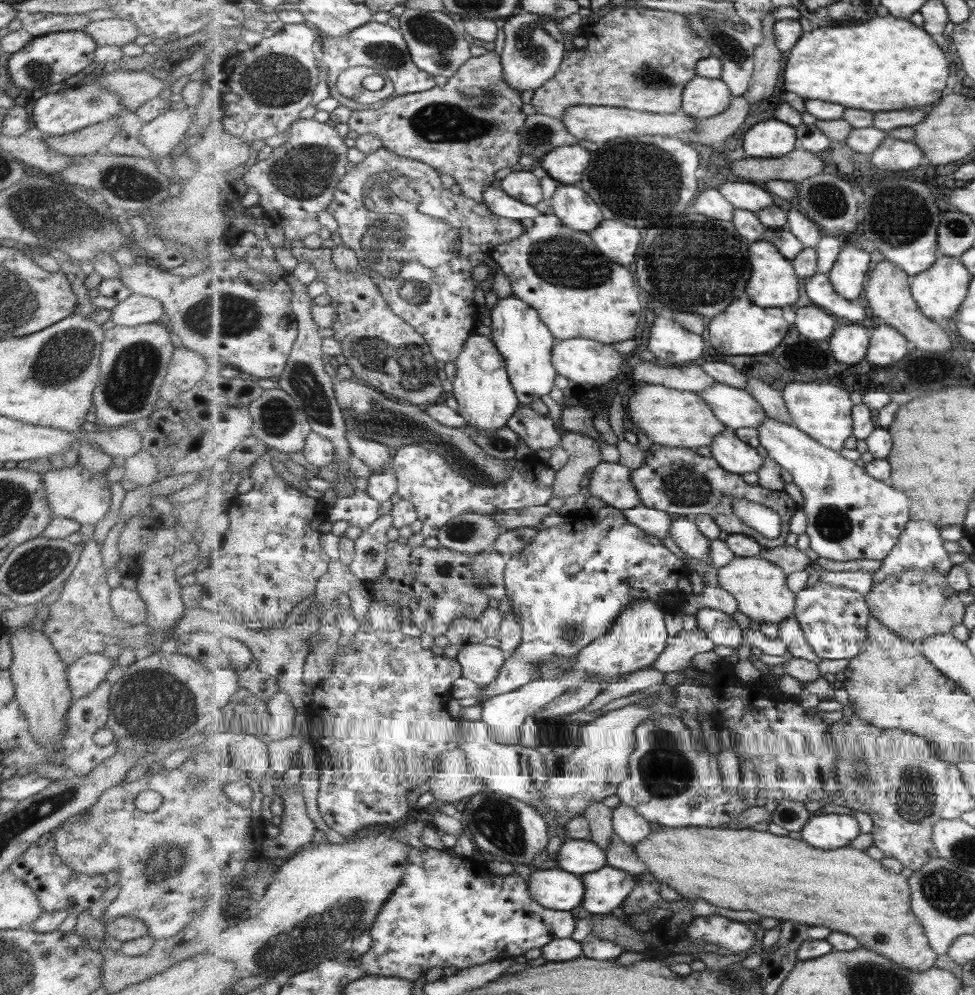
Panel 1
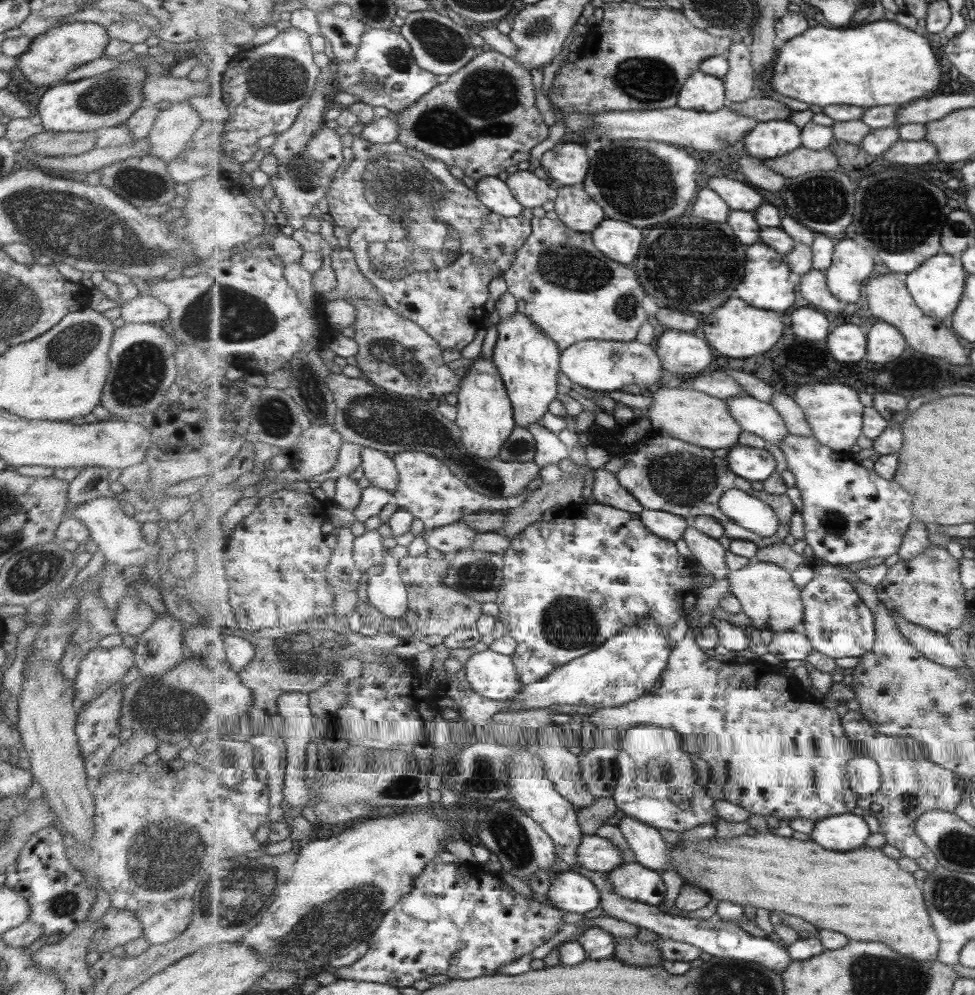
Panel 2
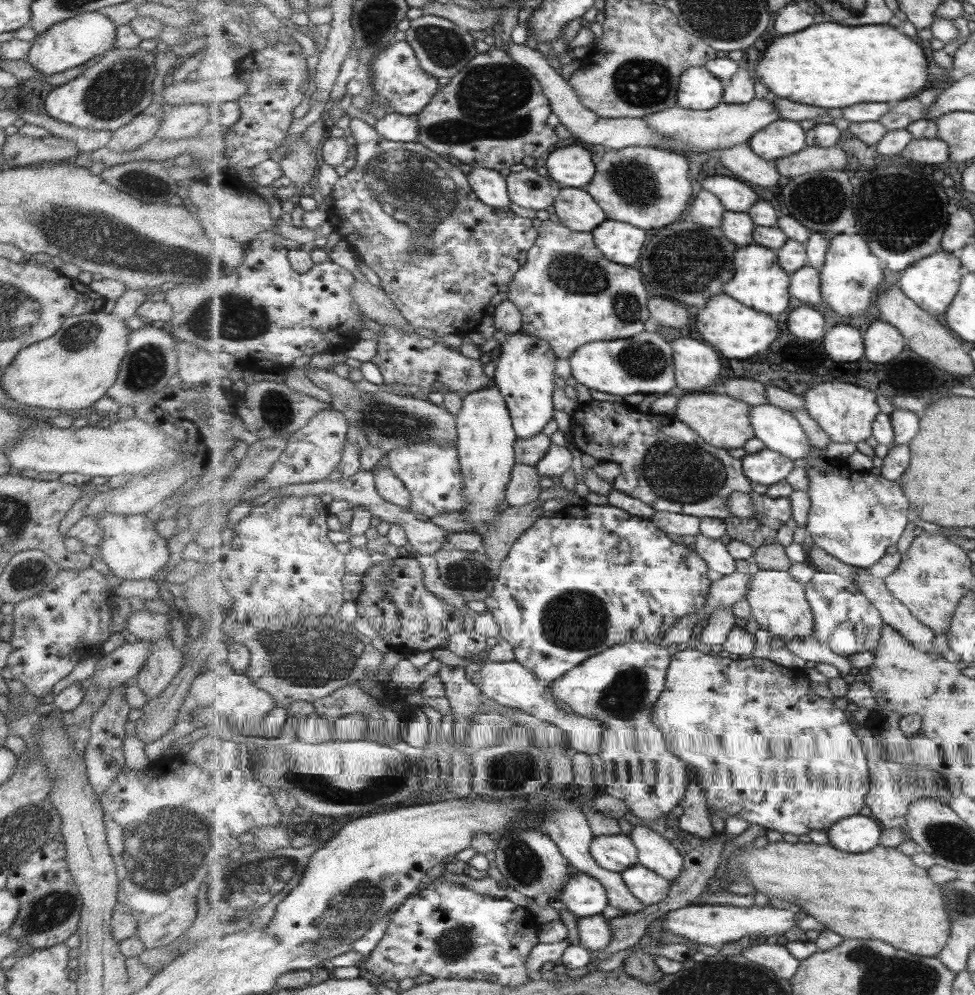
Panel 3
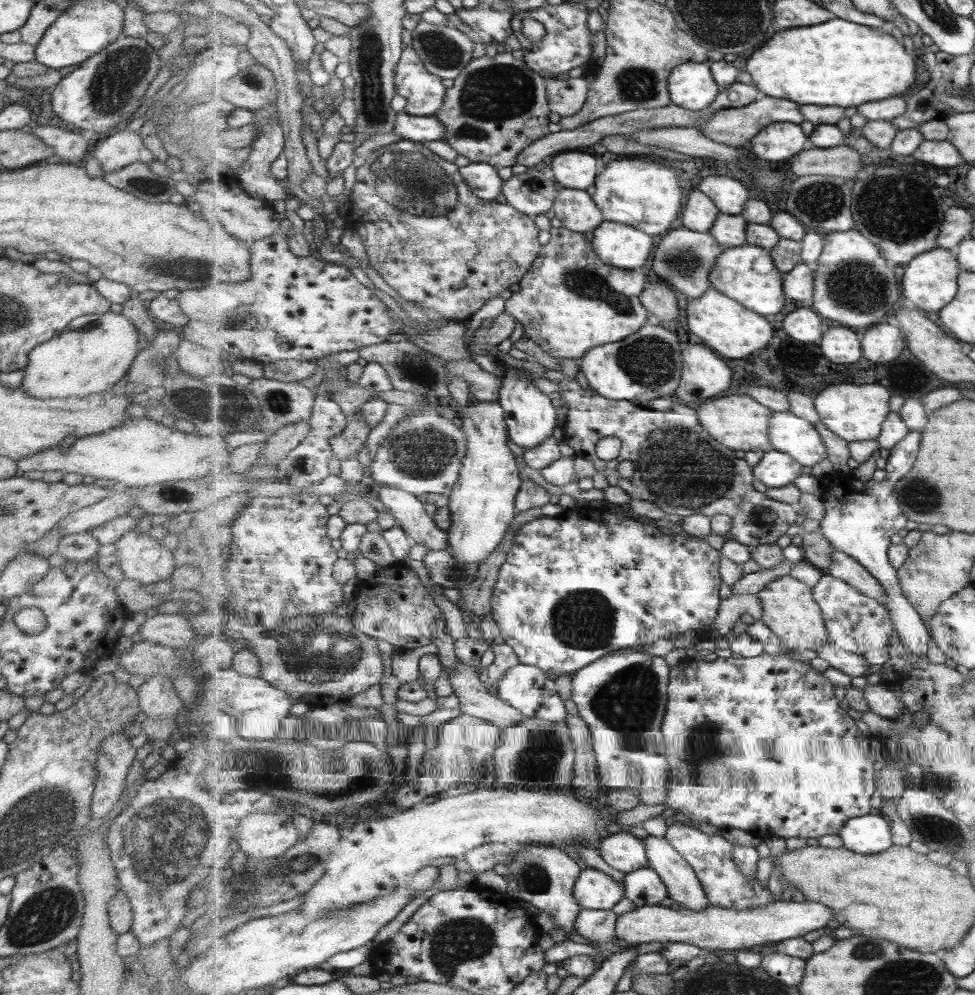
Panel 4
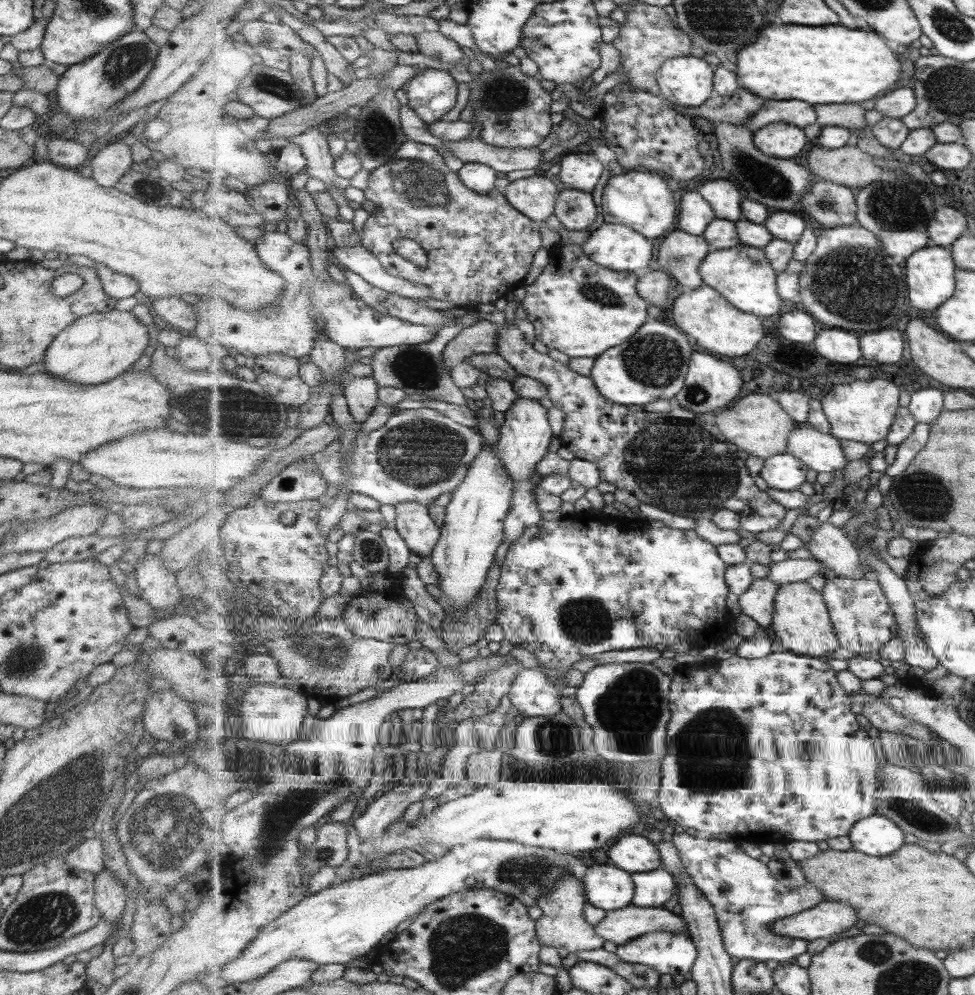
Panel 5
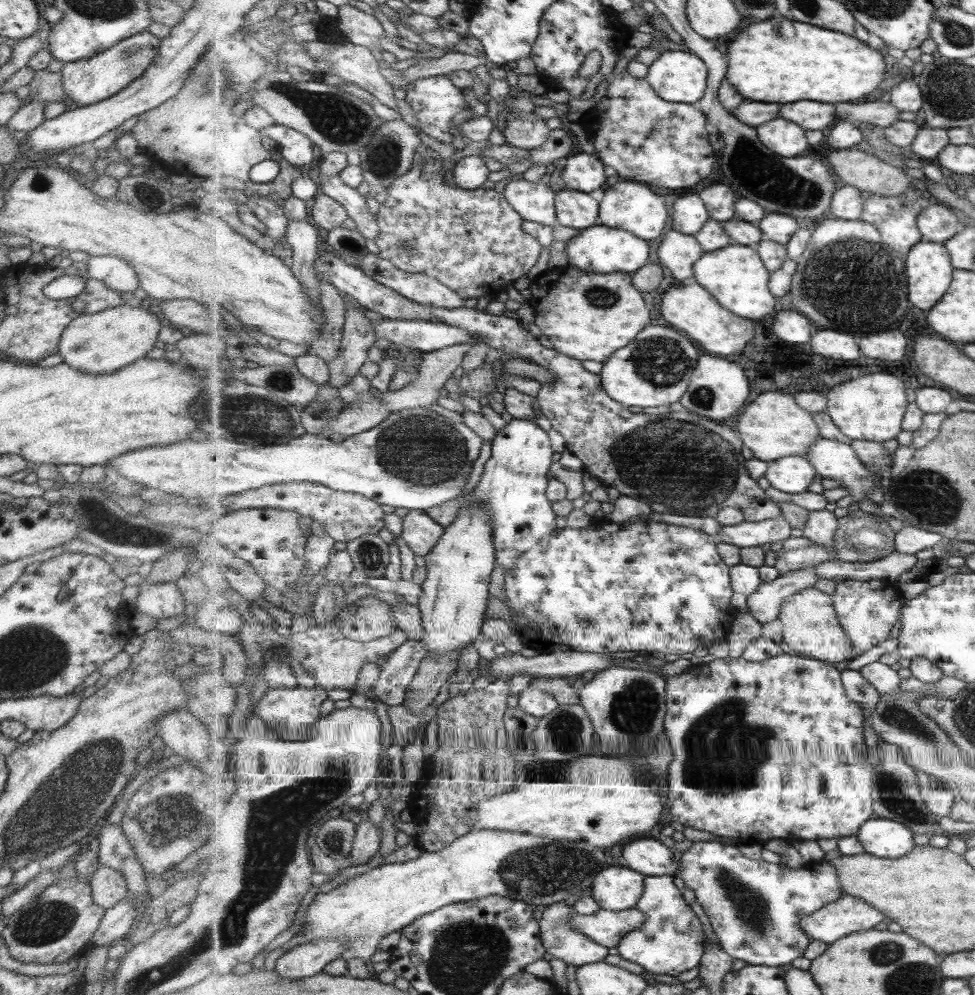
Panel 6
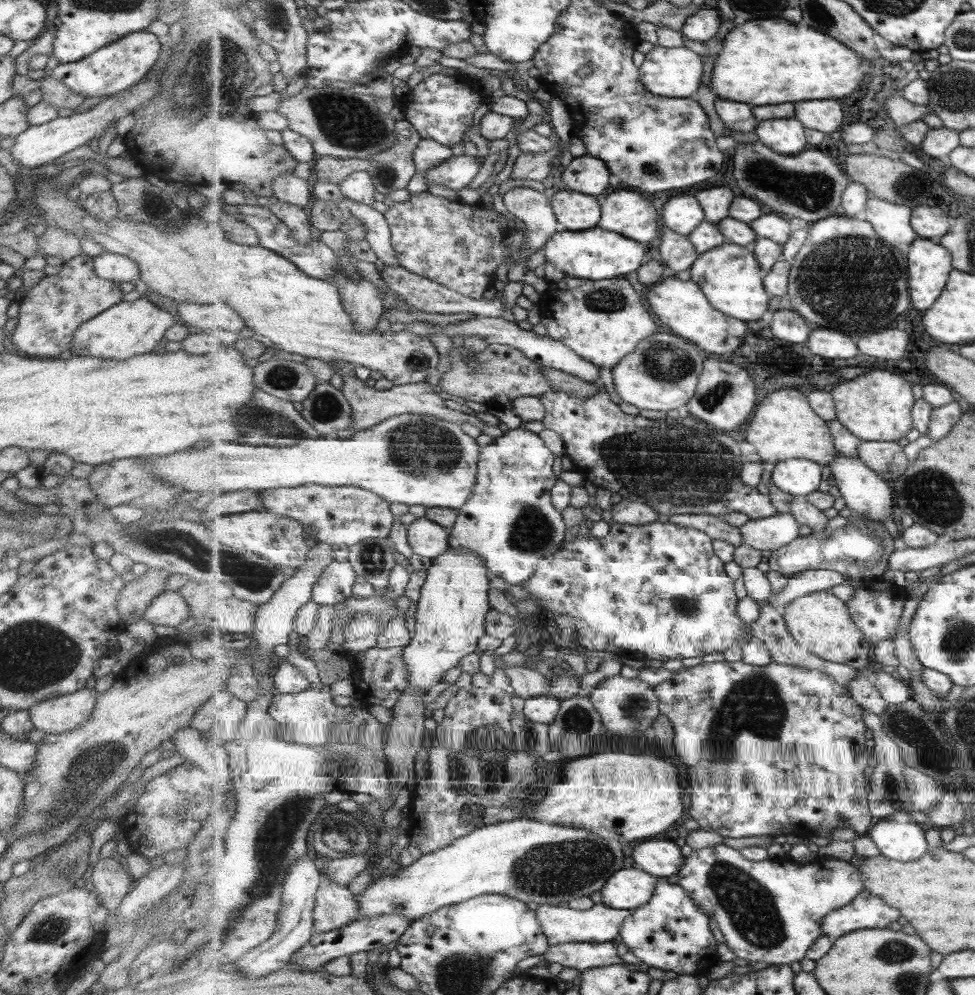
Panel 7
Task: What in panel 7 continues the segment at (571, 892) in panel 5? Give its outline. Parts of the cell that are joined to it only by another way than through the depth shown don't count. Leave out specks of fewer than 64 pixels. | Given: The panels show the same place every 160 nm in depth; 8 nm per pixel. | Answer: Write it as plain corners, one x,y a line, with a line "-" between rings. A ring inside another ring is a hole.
613,941
603,943
566,942
550,945
550,950
543,954
546,963
557,962
563,967
586,971
612,964
621,963

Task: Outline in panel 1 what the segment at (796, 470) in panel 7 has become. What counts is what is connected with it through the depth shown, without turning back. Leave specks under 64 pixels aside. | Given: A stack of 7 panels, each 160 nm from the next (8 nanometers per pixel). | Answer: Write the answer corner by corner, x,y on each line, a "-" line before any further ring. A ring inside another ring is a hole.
732,429
720,432
710,446
712,457
727,472
738,475
758,473
763,468
764,457
747,441
741,440

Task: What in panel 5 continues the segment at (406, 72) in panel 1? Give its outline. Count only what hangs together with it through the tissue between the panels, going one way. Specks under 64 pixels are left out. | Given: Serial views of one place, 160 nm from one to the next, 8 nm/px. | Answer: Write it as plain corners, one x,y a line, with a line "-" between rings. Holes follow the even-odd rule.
433,68
421,69
401,88
408,98
408,105
427,124
445,118
457,104
457,81
450,71

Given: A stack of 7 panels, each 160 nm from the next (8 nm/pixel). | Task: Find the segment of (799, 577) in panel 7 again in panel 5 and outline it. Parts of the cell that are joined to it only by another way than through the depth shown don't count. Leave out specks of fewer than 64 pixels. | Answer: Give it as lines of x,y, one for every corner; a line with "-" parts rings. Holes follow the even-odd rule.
757,579
749,590
738,597
741,612
751,616
762,628
772,626
775,610
775,596
781,584
769,579

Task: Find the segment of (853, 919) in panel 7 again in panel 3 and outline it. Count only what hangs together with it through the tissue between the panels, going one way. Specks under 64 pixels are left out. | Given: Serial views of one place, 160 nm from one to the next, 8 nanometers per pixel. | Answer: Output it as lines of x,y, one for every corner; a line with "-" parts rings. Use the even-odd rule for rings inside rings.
693,904
671,911
663,916
662,931
687,938
693,943
706,944
719,948
723,944
739,942
745,937
754,940
758,936
780,936
791,930
797,924
797,918
801,914
793,914
789,910
777,910
771,908
771,904
764,907
737,907
732,905
698,905

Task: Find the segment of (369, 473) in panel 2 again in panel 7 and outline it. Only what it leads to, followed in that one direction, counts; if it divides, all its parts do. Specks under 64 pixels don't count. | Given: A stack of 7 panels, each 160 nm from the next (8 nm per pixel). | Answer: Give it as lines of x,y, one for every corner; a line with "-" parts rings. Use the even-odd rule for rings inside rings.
426,516
419,517
408,525
408,539
415,554
434,559
443,554
450,545
450,529
429,520

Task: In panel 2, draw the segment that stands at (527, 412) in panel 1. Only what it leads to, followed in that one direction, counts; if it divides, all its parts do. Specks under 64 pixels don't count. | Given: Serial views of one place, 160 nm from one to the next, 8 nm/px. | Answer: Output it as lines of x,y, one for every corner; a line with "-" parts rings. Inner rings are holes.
542,422
528,424
526,429
535,437
537,456
534,462
539,466
558,465
561,460
570,457
571,449
563,444
563,440
555,432
545,428

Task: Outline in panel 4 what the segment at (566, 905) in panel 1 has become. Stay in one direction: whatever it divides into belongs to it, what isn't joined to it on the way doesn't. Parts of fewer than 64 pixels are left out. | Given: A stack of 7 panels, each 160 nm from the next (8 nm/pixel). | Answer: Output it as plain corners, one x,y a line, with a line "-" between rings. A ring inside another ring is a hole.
591,867
583,868
574,888
575,900
583,909
611,910
625,896
623,884

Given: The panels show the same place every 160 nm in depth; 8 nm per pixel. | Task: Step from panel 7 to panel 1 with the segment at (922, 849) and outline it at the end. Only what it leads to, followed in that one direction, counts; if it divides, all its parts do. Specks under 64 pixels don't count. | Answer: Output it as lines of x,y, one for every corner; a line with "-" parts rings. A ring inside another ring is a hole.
815,814
800,830
802,840
825,851
847,847
861,834
859,822
853,815

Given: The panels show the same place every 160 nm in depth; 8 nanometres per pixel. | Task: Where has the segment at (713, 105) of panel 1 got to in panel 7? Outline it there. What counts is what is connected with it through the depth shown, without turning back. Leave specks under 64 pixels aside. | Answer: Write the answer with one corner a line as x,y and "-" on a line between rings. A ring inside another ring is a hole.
684,44
668,48
657,45
646,54
645,61
639,69
643,84
646,84
647,88
657,96
694,98
704,78
704,58

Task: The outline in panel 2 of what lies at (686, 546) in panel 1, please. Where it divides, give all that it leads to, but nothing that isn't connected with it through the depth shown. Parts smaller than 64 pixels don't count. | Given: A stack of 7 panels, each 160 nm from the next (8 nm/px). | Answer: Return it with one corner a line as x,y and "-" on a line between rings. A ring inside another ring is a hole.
691,522
684,534
686,545
692,552
692,558
705,573
713,575
716,580
725,580
731,572
726,563
726,552
719,540
703,534

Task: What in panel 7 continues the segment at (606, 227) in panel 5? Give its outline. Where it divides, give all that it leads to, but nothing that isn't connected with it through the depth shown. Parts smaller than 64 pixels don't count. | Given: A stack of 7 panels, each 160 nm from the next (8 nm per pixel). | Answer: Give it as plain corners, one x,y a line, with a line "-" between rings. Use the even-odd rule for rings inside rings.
600,227
580,232
561,230
553,235
543,249
545,260
551,262
557,270
565,275
580,279
603,280
605,278
625,277
637,272
647,261
648,252
645,245
629,240
623,234
603,230

